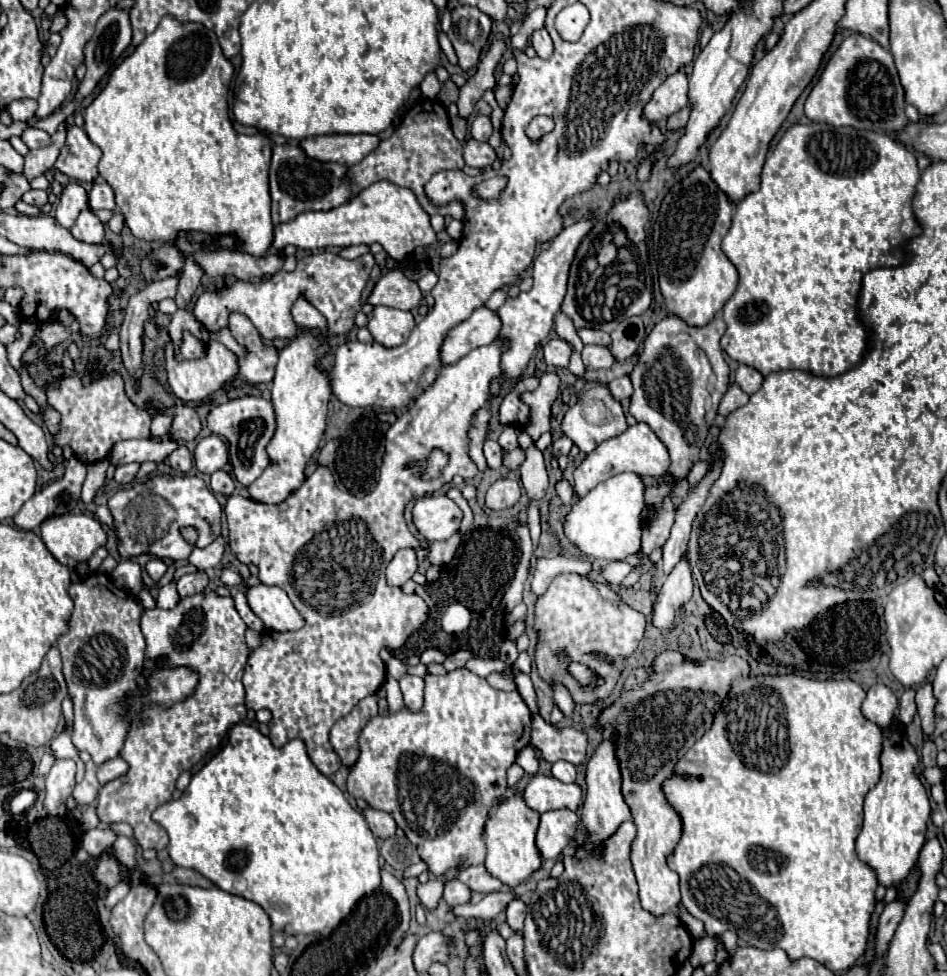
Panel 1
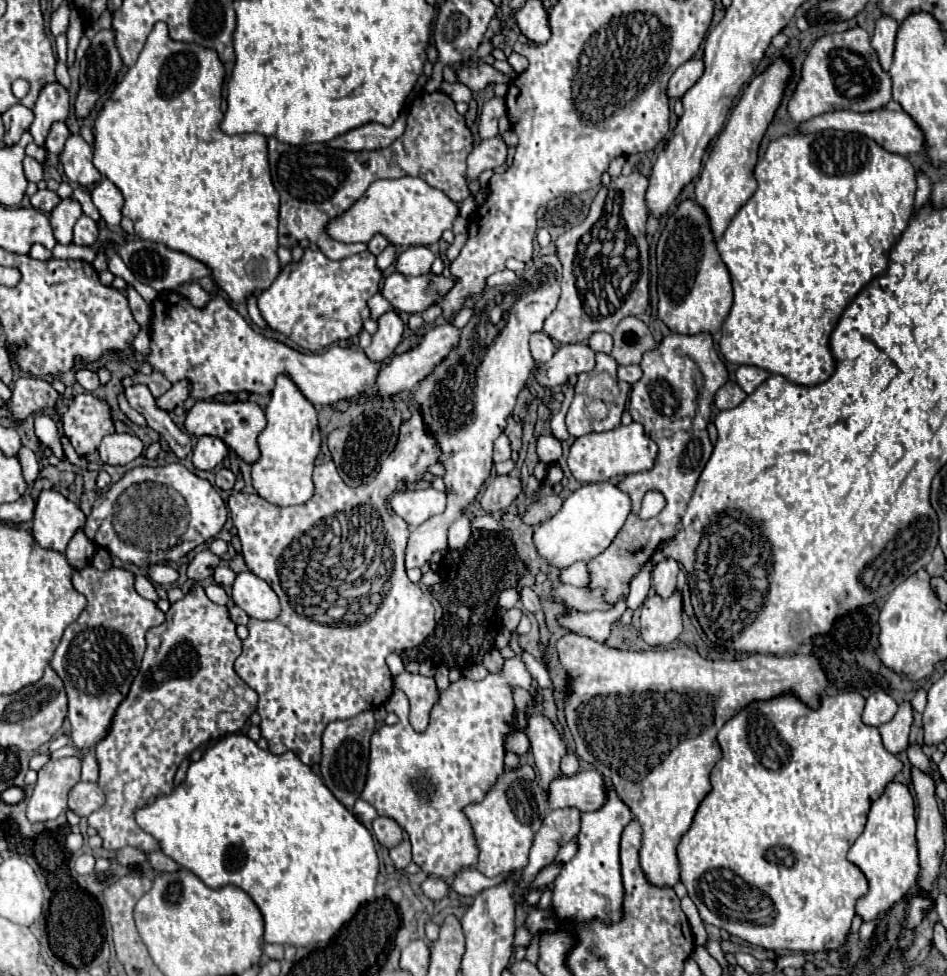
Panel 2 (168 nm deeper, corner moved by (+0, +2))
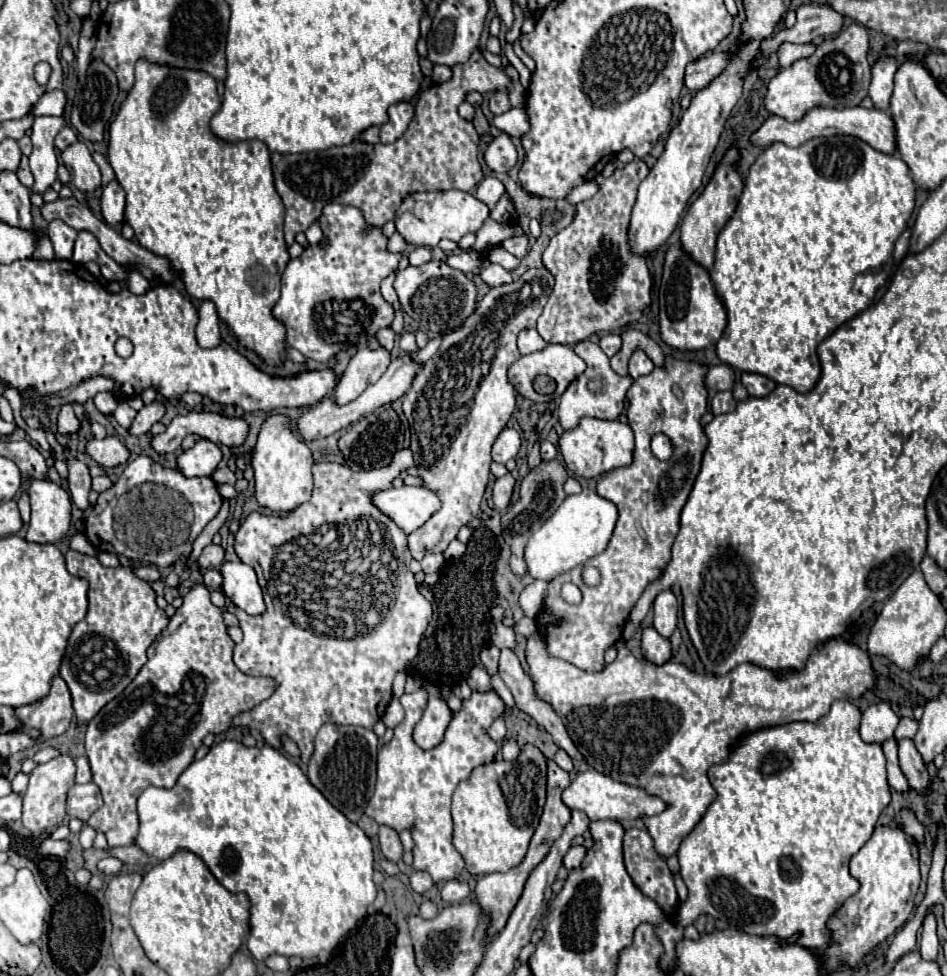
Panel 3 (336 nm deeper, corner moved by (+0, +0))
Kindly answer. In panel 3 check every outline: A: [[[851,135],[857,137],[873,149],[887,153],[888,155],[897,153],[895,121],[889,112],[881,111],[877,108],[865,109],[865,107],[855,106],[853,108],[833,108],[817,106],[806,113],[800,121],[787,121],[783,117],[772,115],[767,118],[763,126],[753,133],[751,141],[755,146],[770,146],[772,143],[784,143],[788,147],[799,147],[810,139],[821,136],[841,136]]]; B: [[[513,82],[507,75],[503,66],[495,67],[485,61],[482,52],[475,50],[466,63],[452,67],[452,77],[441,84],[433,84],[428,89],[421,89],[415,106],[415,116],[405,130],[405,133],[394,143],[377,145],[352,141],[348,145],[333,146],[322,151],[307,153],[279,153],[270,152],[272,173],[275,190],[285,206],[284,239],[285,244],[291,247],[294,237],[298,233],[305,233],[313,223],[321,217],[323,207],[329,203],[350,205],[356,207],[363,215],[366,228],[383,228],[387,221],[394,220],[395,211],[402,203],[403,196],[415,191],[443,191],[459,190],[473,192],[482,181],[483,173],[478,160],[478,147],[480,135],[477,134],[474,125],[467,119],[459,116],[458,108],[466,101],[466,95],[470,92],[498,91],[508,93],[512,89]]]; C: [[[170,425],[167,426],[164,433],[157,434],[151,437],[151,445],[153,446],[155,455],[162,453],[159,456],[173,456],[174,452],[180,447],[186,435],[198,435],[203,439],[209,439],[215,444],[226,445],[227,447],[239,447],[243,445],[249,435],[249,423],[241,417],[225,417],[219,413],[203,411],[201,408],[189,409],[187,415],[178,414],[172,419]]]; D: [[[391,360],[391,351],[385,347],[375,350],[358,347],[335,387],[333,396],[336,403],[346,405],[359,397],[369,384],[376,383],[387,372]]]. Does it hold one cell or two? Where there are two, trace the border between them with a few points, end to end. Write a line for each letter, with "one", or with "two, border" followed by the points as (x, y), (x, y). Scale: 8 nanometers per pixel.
A: one
B: one
C: one
D: one

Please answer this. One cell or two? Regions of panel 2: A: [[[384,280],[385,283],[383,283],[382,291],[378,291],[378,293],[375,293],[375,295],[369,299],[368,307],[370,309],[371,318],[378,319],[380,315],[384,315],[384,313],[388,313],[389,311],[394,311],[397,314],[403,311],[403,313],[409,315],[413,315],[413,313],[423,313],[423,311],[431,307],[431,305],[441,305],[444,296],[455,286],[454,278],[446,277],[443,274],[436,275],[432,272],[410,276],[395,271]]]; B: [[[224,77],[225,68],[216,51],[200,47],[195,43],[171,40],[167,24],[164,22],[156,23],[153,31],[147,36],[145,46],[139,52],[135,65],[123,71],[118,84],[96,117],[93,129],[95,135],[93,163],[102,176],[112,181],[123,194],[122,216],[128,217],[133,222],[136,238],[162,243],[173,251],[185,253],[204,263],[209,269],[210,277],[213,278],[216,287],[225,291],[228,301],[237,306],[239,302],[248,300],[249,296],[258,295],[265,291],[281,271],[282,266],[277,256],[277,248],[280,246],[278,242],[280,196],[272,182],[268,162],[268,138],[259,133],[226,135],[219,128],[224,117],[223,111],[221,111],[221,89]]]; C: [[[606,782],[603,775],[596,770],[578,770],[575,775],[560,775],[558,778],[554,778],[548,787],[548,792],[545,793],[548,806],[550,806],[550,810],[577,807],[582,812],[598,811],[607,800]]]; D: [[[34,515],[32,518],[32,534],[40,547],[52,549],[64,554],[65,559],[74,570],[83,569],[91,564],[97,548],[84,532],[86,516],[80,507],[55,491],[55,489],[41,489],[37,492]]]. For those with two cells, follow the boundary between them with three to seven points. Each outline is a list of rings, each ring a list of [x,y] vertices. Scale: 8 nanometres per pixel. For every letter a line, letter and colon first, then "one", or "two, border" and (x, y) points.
A: two, border (382, 291), (381, 293), (399, 312)
B: one
C: one
D: two, border (83, 528), (81, 527), (71, 537), (66, 544), (64, 554)

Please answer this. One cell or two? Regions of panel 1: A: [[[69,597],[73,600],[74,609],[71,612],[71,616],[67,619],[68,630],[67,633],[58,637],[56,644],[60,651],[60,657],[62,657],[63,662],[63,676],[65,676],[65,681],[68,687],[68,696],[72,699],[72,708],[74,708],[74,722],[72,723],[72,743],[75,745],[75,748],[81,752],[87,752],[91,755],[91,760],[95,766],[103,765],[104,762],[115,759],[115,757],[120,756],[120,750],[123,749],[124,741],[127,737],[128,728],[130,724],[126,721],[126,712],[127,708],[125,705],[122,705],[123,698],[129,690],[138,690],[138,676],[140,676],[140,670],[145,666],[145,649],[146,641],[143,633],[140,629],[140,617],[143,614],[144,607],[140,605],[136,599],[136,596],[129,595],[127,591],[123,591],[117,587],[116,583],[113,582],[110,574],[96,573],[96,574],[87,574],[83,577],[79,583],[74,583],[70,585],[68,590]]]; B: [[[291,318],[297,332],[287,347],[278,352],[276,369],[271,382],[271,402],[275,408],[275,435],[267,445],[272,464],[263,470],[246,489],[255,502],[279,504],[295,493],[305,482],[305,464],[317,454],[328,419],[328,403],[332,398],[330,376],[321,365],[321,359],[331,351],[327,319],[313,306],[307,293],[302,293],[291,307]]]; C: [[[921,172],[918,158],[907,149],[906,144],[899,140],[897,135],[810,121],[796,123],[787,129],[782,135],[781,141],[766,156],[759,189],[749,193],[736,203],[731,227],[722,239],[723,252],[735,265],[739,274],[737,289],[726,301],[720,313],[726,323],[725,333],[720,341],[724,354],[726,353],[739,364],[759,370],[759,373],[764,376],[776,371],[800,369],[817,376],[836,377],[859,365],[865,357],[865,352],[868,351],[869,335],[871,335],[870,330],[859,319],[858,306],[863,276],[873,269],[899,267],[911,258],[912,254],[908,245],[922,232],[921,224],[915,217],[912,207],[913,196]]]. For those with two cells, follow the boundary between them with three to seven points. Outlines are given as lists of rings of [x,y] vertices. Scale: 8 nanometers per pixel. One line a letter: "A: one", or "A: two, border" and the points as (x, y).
A: one
B: one
C: one

